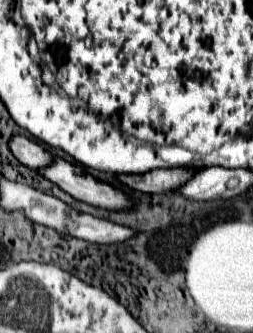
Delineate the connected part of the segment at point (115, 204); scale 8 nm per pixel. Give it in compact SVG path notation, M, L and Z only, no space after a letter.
M53 159L51 165L37 169L37 173L55 183L59 189L69 193L77 201L85 201L103 209L125 209L131 205L131 201L121 191L97 181L79 165L69 163L65 159Z

